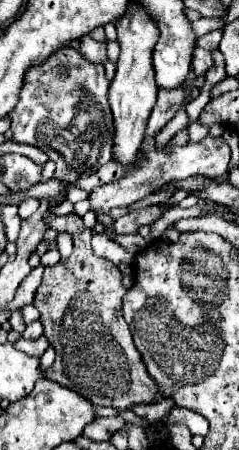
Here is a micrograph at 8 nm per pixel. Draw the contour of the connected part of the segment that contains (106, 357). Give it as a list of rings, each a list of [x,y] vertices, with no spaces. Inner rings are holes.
[[[44,214],[44,222],[56,230],[66,232],[74,240],[74,252],[68,260],[60,260],[54,266],[44,268],[42,284],[36,290],[34,306],[40,310],[40,320],[44,324],[44,336],[48,338],[50,346],[56,348],[56,360],[50,366],[50,378],[60,386],[66,386],[78,392],[82,398],[92,402],[94,406],[112,406],[112,408],[130,408],[134,404],[150,404],[158,398],[156,382],[148,376],[146,366],[140,358],[140,352],[134,346],[130,326],[122,316],[122,298],[126,288],[122,284],[122,272],[108,260],[94,254],[90,246],[90,230],[84,226],[82,218],[76,214]]]

